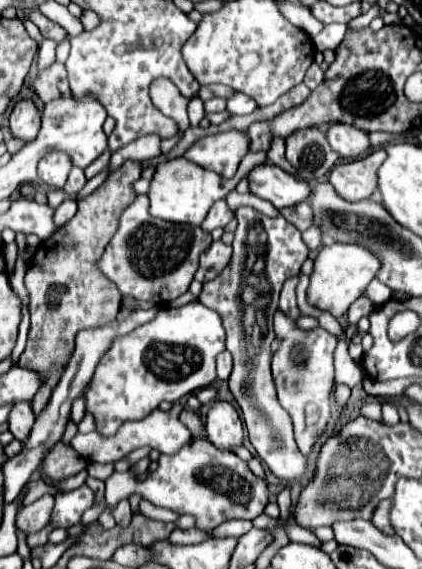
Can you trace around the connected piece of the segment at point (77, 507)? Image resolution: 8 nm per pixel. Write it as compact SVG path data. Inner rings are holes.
M86 484L70 490L70 492L62 492L56 496L56 506L52 512L52 522L56 528L68 528L74 524L80 524L82 514L94 504L94 490L90 490Z

